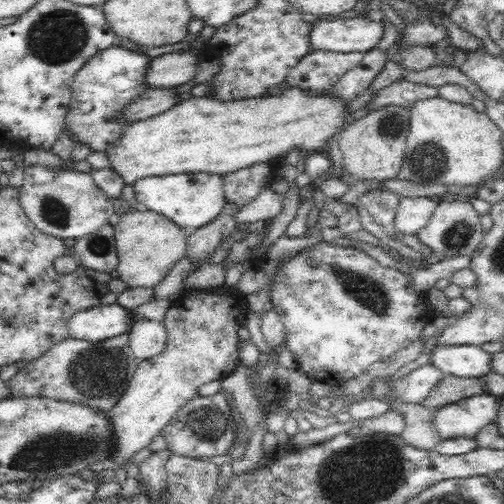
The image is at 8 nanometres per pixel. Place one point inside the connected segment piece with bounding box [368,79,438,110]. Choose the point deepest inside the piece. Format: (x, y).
(404, 93)

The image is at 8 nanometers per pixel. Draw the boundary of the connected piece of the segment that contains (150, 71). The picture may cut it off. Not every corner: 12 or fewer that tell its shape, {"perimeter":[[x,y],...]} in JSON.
{"perimeter":[[187,50],[151,58],[148,86],[190,82],[199,57]]}

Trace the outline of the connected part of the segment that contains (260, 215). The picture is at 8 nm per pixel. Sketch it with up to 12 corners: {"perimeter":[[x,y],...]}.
{"perimeter":[[269,188],[240,206],[236,222],[268,222],[282,212],[284,195]]}

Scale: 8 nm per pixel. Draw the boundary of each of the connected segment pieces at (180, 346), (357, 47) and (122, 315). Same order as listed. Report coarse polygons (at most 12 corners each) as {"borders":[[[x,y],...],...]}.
{"borders":[[[239,286],[192,289],[107,411],[115,479],[202,384],[241,364]],[[320,18],[316,50],[363,54],[377,47],[381,21]],[[92,306],[68,320],[68,336],[99,341],[128,332],[131,311]]]}

